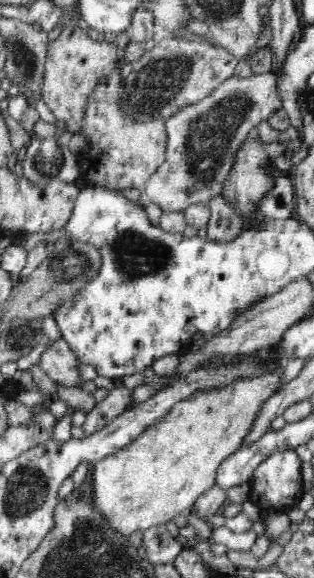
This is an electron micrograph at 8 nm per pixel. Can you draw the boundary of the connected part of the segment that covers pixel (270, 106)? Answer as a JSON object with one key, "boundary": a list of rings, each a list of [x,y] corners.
{"boundary":[[[273,72],[253,74],[247,78],[231,76],[218,85],[205,99],[197,105],[188,107],[184,112],[177,113],[166,122],[168,132],[168,153],[164,165],[156,175],[149,178],[143,194],[149,203],[157,206],[165,213],[184,213],[191,205],[209,202],[221,193],[221,181],[229,173],[233,151],[253,126],[266,121],[267,114],[282,106],[283,99],[279,93],[279,81]]]}

